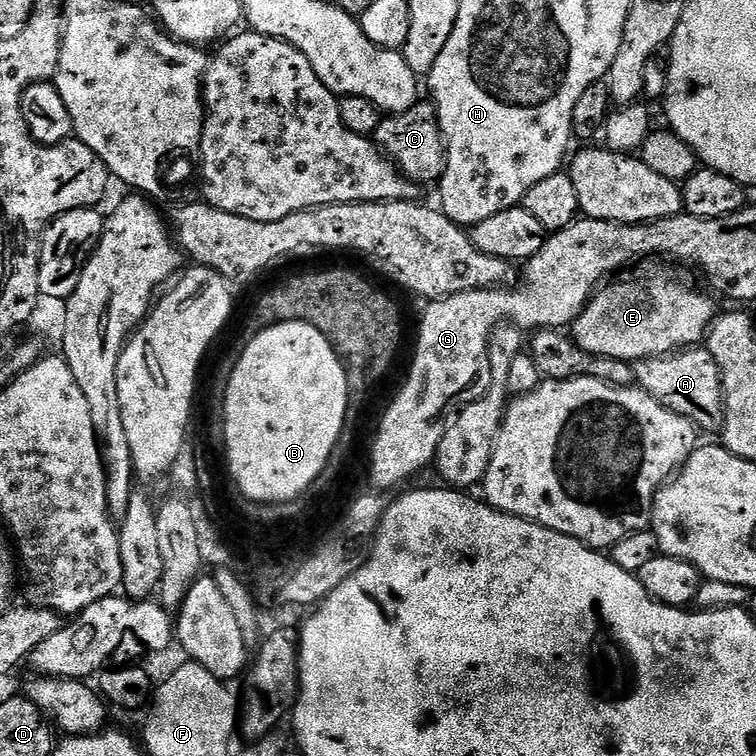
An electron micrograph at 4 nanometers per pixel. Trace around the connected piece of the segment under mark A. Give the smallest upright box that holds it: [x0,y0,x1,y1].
[635,347,724,433]

